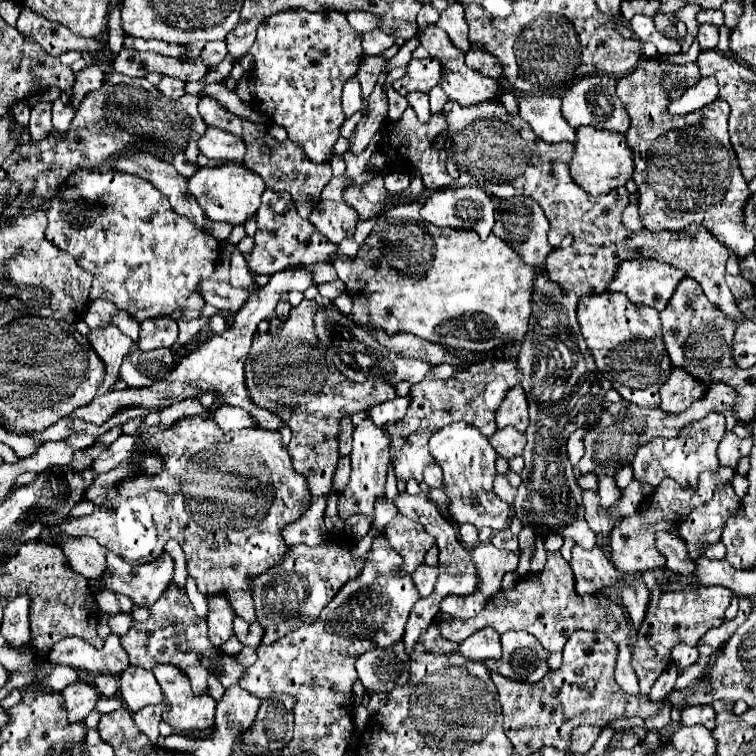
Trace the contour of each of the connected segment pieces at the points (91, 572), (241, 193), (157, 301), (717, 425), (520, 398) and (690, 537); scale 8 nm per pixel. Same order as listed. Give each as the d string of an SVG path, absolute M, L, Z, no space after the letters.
M74 538L74 540L62 540L58 546L66 552L66 558L70 560L70 566L74 572L86 576L86 578L98 578L102 574L108 574L106 554L108 550L98 544L94 538Z
M226 162L220 166L202 166L190 180L188 180L188 192L196 198L200 208L210 220L222 220L236 224L246 224L250 216L254 216L260 208L260 198L264 194L266 186L264 180L248 170L244 164L238 162Z
M86 168L74 170L66 184L56 192L52 206L48 208L46 238L56 248L74 256L78 266L92 272L94 280L90 288L90 300L102 298L114 302L136 322L152 316L170 316L176 310L186 308L202 310L204 300L198 294L198 282L200 278L208 278L214 272L220 256L220 244L186 216L176 214L168 198L148 180L132 174L98 172Z
M710 412L710 416L686 424L676 438L670 438L670 440L654 438L654 440L650 440L642 448L638 448L638 452L632 460L634 480L638 480L640 484L650 484L656 488L664 478L672 478L682 488L694 488L698 484L700 472L718 470L716 448L722 440L724 432L726 432L726 424L722 420L722 414Z
M516 384L500 404L496 412L496 424L498 428L514 426L518 432L526 432L528 428L528 408L526 408L526 396L522 392L522 386Z
M722 484L714 490L710 502L698 506L682 524L678 534L686 540L690 554L700 556L706 544L714 544L720 540L722 528L732 512L738 510L738 496L734 494L732 484Z

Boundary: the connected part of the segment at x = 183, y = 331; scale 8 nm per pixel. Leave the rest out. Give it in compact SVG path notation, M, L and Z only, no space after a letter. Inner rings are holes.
M198 318L198 320L190 320L190 322L178 322L178 326L180 326L180 336L178 336L178 344L174 344L174 350L176 348L180 348L182 344L186 344L190 338L194 338L204 326L208 324L208 318Z

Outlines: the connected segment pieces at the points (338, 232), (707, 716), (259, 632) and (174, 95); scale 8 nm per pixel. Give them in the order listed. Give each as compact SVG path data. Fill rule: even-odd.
M322 200L318 206L314 206L310 222L316 226L318 232L322 232L332 244L340 244L344 238L354 236L358 216L350 210L344 202L332 202Z
M686 706L682 710L682 724L684 726L694 726L694 724L702 724L710 730L716 728L716 712L712 706Z
M234 618L234 634L242 642L242 646L256 648L262 642L264 628L258 622L250 624L250 622L244 622L242 618Z
M162 76L160 84L156 88L160 94L164 94L166 98L172 98L172 100L178 100L180 96L184 96L184 82L180 78Z

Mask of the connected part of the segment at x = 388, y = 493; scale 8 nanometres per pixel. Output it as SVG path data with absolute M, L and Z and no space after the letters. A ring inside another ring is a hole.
M392 464L388 466L386 484L385 484L385 496L388 500L393 501L393 499L399 494L397 489L397 480L394 474L394 469Z

